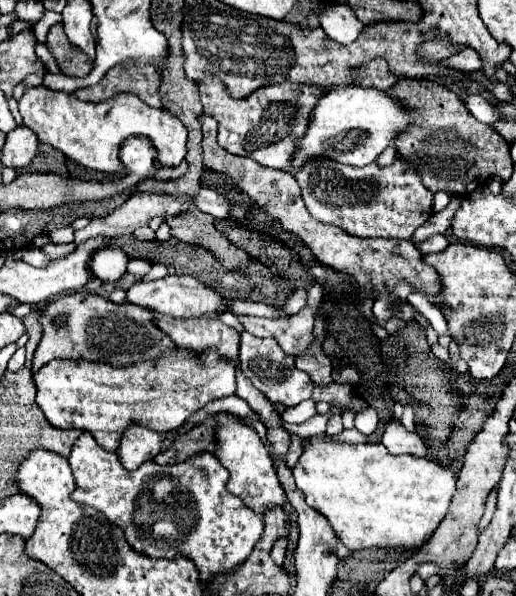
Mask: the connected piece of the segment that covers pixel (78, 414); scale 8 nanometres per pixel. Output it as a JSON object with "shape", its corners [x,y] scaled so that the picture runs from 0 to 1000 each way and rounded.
{"shape":[[[349,581],[314,594],[302,604],[302,611],[279,607],[279,611],[236,614],[236,617],[221,617],[213,611],[194,611],[194,607],[182,611],[182,607],[143,607],[143,604],[101,604],[97,611],[81,614],[66,628],[66,641],[74,651],[70,678],[78,681],[89,705],[105,718],[120,718],[120,721],[151,718],[174,725],[202,755],[221,758],[229,752],[236,725],[252,711],[271,711],[310,727],[341,721],[372,691],[395,685],[403,674],[419,668],[450,664],[457,658],[457,624],[461,624],[457,607],[422,597],[415,587],[399,587],[384,594],[372,587],[357,587]]]}

